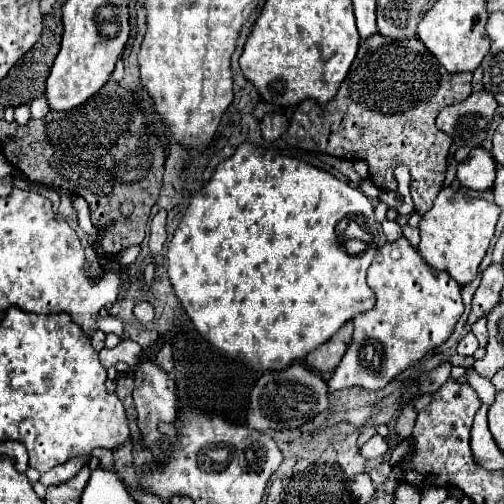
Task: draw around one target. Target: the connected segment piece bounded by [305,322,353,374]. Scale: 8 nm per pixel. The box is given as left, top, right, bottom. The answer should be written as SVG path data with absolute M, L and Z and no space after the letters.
M353 322L345 324L331 340L327 340L327 344L323 344L323 348L317 348L315 352L311 352L311 356L305 358L305 364L319 374L335 372L337 364L341 362L351 342L351 334L353 334Z

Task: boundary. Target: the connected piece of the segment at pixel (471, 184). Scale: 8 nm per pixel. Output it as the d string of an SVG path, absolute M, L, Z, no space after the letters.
M473 148L469 158L459 162L457 180L469 190L487 190L495 180L497 162L485 148Z

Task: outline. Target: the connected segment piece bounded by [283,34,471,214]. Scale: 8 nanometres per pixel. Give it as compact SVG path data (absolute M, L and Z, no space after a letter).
M375 34L367 40L361 40L359 52L337 96L327 104L317 104L315 100L301 102L289 122L287 134L283 134L283 140L295 148L367 162L369 180L379 190L397 190L393 168L399 164L405 164L411 172L409 188L411 188L411 198L415 202L415 212L425 214L433 206L433 200L443 186L443 180L445 180L443 172L445 172L447 154L451 148L451 138L445 132L437 130L435 118L443 108L463 102L469 94L471 94L471 74L463 72L459 76L451 76L449 72L443 72L443 68L435 64L435 58L427 52L427 48L423 48L419 38L391 40L391 38Z

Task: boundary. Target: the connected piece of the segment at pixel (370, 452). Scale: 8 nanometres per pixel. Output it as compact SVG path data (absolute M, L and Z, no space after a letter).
M375 434L363 448L361 448L361 454L367 458L367 460L383 460L387 456L389 448L387 448L387 440L379 434Z

